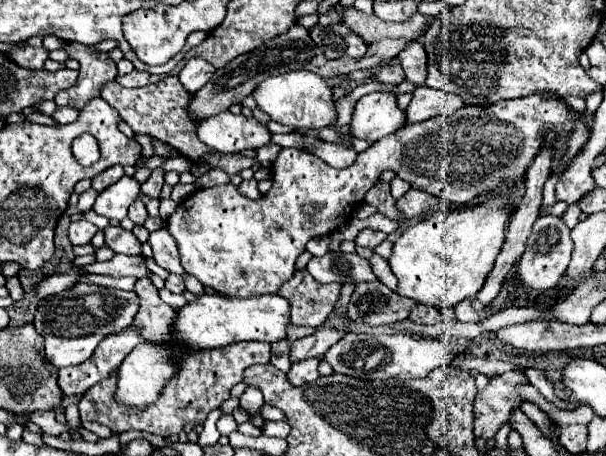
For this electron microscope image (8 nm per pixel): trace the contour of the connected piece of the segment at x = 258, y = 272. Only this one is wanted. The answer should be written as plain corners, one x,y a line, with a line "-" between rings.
535,95
527,99
509,99
495,107
461,107
453,117
435,117
423,123
405,125
399,131
375,141
367,151
357,155
357,161
347,169
333,169
317,155
283,147
273,163
273,187
259,199
249,199
237,191
233,183
215,185
209,189
197,189
183,199
167,219
167,231
173,235
179,247
179,259
187,273
195,275
205,287
213,287
219,293
231,293
239,297
277,293
279,283
295,273
295,259
305,251
309,239
333,233
339,225
347,223
353,209
363,201
365,193
375,185
385,169
395,171
407,183
437,195
447,203
471,205
477,195
495,195
505,185
519,183
525,175
531,159
539,153
543,131
553,129
557,133
573,129
569,139
569,161
577,155
589,133
581,119
569,115
569,107
561,99
539,99

